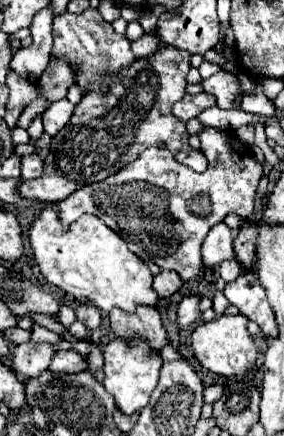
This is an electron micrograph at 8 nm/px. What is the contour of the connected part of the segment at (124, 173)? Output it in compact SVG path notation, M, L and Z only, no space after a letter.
M204 127L198 133L201 143L200 149L205 154L208 167L203 174L197 174L195 170L179 164L167 150L163 148L147 148L135 162L129 162L113 174L111 178L103 182L95 182L91 186L79 188L69 198L57 202L57 210L63 222L75 222L83 214L95 214L99 216L113 232L117 232L129 246L131 252L137 254L143 262L155 262L161 270L175 270L181 280L193 280L203 264L201 264L201 242L209 234L209 230L223 222L223 218L231 212L241 216L243 220L253 212L253 200L257 194L257 182L263 174L263 166L253 158L251 150L245 148L233 130L229 130L229 136L225 130L219 128Z

